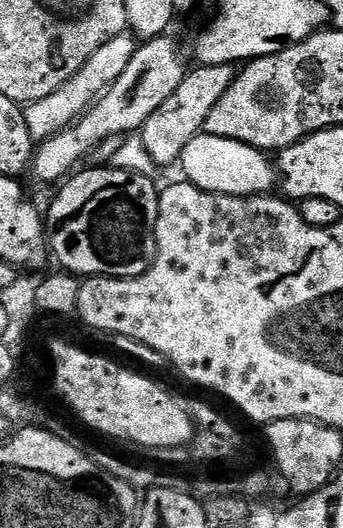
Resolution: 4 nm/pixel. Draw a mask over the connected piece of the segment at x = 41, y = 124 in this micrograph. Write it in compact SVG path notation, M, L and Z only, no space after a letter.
M126 32L107 40L71 80L60 86L51 96L43 96L43 100L35 100L24 107L27 128L35 140L42 140L59 133L61 130L72 126L88 108L105 93L105 89L115 80L119 80L119 75L123 73L123 68L127 68L127 63L137 50L138 43L132 33Z

